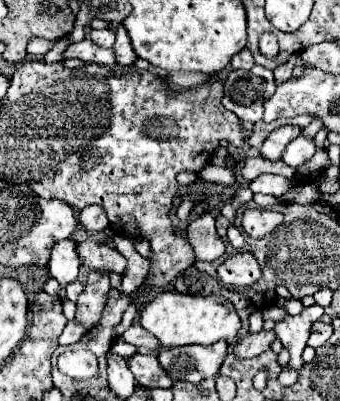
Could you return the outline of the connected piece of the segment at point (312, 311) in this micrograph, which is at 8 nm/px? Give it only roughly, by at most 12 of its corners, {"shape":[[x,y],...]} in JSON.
{"shape":[[313,304],[275,322],[281,344],[291,352],[283,370],[299,370],[311,324],[323,316]]}

